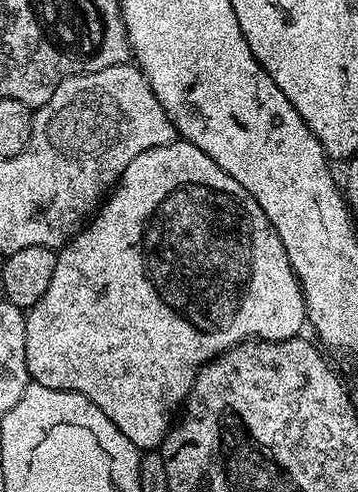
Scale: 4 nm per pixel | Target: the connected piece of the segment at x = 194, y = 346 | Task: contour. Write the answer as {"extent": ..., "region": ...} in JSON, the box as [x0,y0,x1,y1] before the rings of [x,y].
{"extent":[25,138,306,450],"region":[[[178,138],[174,140],[172,144],[155,146],[151,150],[143,150],[143,154],[139,154],[139,158],[131,158],[131,166],[127,166],[127,170],[123,170],[121,179],[117,181],[112,191],[106,195],[103,203],[96,209],[92,219],[82,227],[81,231],[78,232],[68,244],[64,245],[64,247],[57,252],[55,274],[51,274],[51,283],[47,285],[47,290],[43,293],[43,298],[39,298],[39,302],[35,302],[35,306],[25,312],[27,370],[29,371],[29,379],[34,384],[47,386],[51,390],[67,390],[75,394],[83,394],[83,398],[95,402],[95,406],[99,406],[99,410],[103,410],[103,414],[107,414],[107,418],[111,418],[111,422],[115,422],[117,429],[128,438],[132,447],[138,450],[157,450],[161,447],[165,433],[169,431],[171,425],[174,423],[175,413],[184,405],[185,397],[188,396],[191,390],[197,372],[204,364],[208,364],[210,360],[214,360],[215,357],[220,356],[221,353],[228,352],[229,349],[236,347],[237,344],[244,344],[254,340],[292,340],[300,333],[297,331],[303,326],[306,327],[306,324],[305,295],[301,292],[301,286],[297,282],[297,276],[293,273],[293,267],[287,258],[287,250],[283,246],[279,234],[271,226],[269,219],[261,212],[259,202],[255,202],[255,198],[251,198],[251,194],[247,194],[247,190],[243,190],[243,186],[239,186],[239,182],[235,182],[235,178],[231,178],[226,174],[212,158],[207,154],[203,154],[203,150],[199,150],[199,146],[195,146],[187,140]]]}

